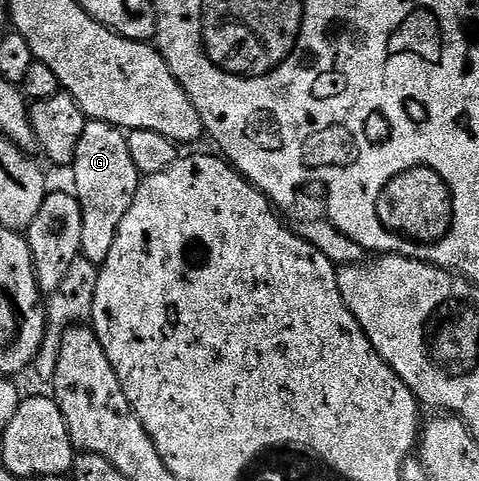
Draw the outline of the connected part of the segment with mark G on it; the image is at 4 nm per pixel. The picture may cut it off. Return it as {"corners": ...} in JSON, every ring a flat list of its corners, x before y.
{"corners":[[86,120,83,135,79,135,79,147,75,147,71,172,71,189,83,213,80,256,99,267,107,259,107,254,115,243,119,223,123,223,123,215,127,215,127,207,131,207,143,180,131,159,131,151,127,148,126,130,116,129,111,123]]}

